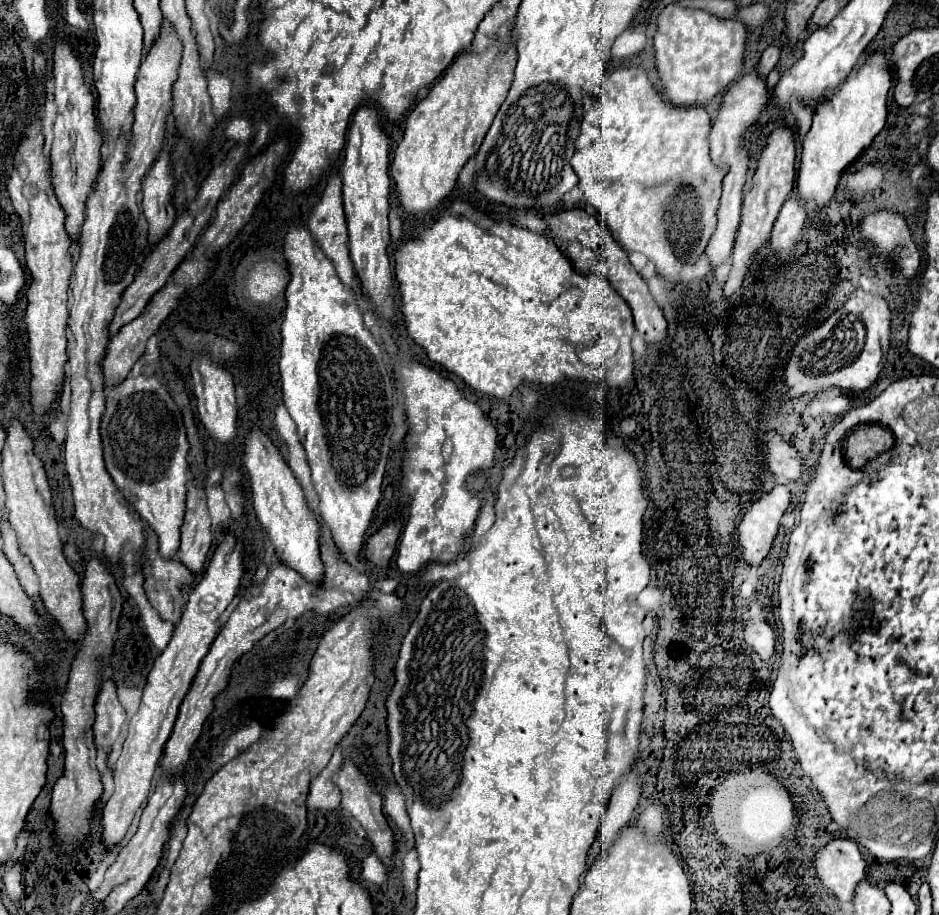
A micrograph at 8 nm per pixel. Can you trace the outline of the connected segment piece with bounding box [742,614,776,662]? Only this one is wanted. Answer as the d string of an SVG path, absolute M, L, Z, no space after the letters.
M744 614L742 618L746 622L746 636L744 638L746 638L748 646L754 652L758 652L764 662L768 662L774 656L774 644L776 644L774 630L768 624L752 624L750 614Z

